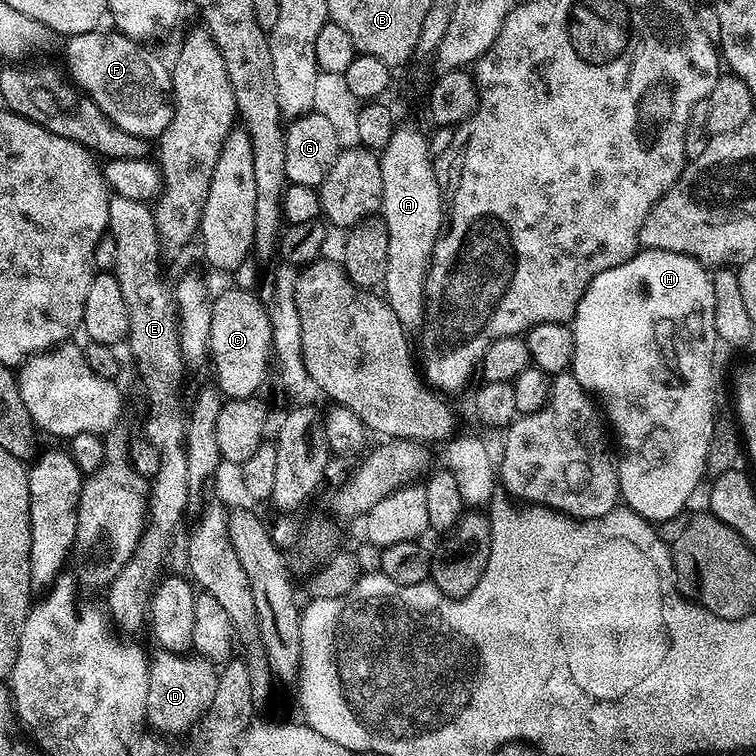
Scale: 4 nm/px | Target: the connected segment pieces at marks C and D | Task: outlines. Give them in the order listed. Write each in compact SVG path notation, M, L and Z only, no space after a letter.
M231 286L212 301L210 318L210 358L216 366L215 385L220 395L237 400L256 396L268 376L268 364L273 363L272 317L269 309L255 296L255 291Z
M156 650L148 661L146 720L157 733L187 733L210 710L218 686L218 668L205 656Z

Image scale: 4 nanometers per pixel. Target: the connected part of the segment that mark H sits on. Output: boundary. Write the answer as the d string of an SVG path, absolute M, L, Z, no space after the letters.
M660 249L637 251L635 256L622 262L622 266L614 266L594 277L578 302L570 327L574 334L574 358L570 371L578 378L585 392L598 401L607 423L611 427L612 424L616 427L616 436L620 439L621 450L624 451L618 456L616 466L616 477L620 483L620 500L643 520L657 522L656 520L674 519L687 506L688 499L695 494L700 479L705 479L706 454L710 450L712 435L718 423L716 392L712 389L712 359L716 356L718 341L714 330L714 286L709 269L694 257L682 253L663 252Z

